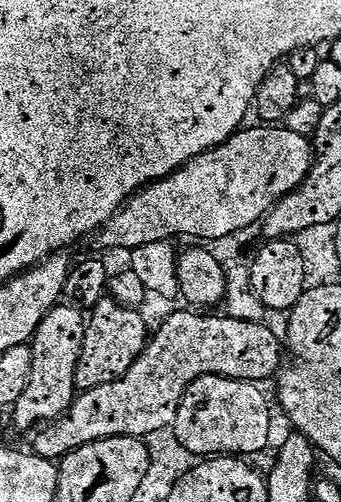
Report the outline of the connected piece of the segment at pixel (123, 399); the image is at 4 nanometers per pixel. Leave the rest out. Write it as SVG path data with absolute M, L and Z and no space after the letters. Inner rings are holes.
M195 310L175 312L159 328L159 333L148 339L143 353L133 362L133 366L119 380L112 384L97 386L93 390L76 395L68 412L58 420L40 427L34 433L35 445L33 451L36 456L46 460L62 461L73 450L86 444L92 444L105 438L114 436L138 436L148 438L162 428L170 429L177 418L179 403L187 393L187 387L202 376L224 376L230 380L249 380L264 382L278 377L285 364L285 344L273 329L267 328L266 323L237 321L226 314L200 314Z

